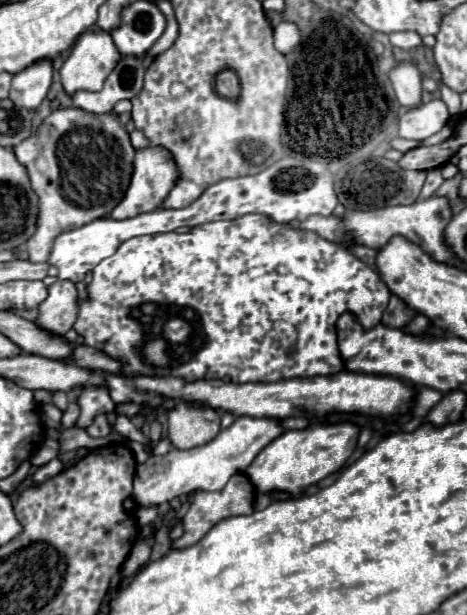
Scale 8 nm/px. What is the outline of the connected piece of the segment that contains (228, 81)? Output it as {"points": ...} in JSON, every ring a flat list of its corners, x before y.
{"points":[[222,70,218,76,216,76,216,92,222,94,222,92,228,92,228,100,236,100,238,94,240,94,240,86,238,86,238,76,236,72,232,70]]}

